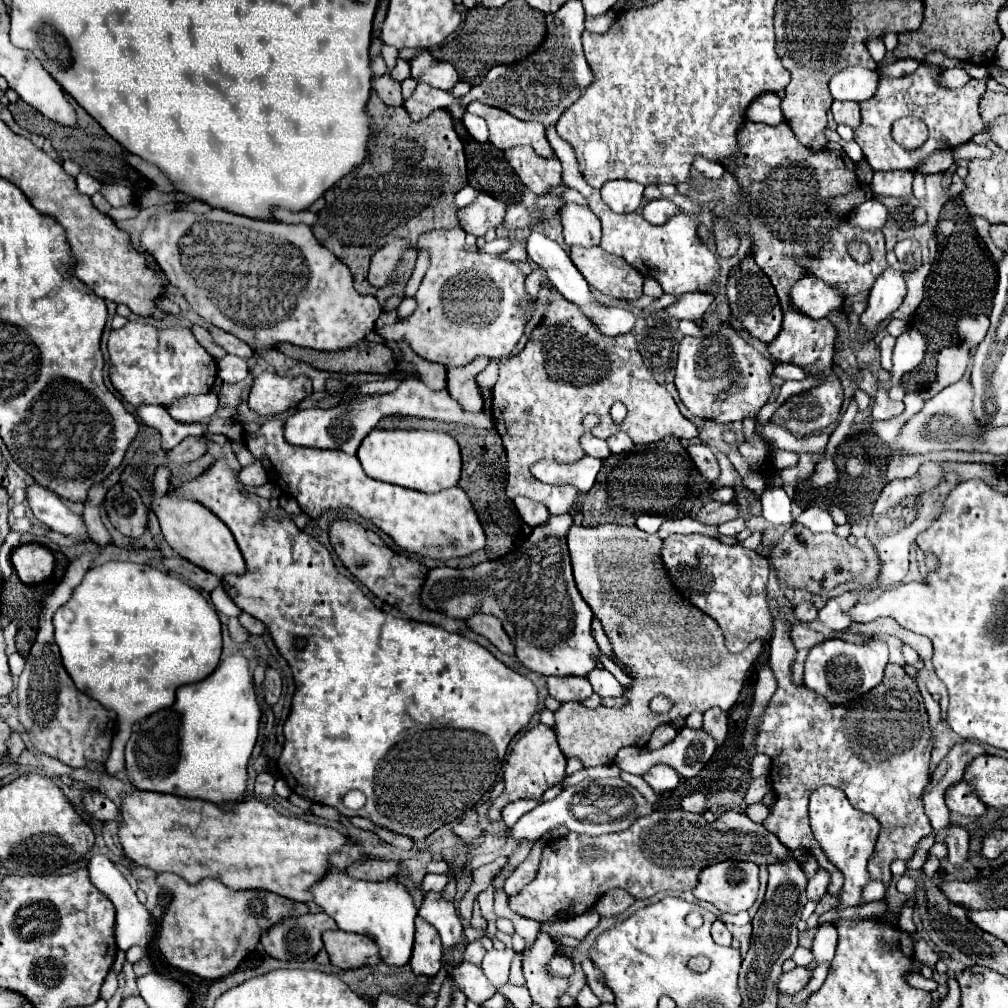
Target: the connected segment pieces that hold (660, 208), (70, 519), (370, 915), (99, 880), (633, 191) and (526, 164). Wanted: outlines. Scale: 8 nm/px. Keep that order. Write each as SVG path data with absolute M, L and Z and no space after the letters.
M652 200L644 206L642 210L642 216L646 222L652 222L652 224L664 224L670 216L674 216L676 212L680 212L680 208L676 204L672 204L670 200Z
M34 482L26 488L26 498L34 516L50 530L56 530L66 536L76 536L76 538L86 536L84 520L76 516L70 508L66 508L60 496L54 494L52 490Z
M356 842L346 844L346 848L340 848L330 856L330 868L322 880L318 880L310 892L314 896L314 902L336 920L338 928L344 932L360 930L362 934L374 938L380 946L382 962L392 966L404 966L408 964L412 956L412 944L414 944L414 918L418 914L418 908L406 890L402 882L396 878L388 878L384 882L372 882L372 880L352 880L348 876L348 868L352 864L368 860L370 854Z
M96 854L92 856L90 864L88 864L88 870L90 870L90 880L92 884L104 894L110 898L110 902L114 904L116 908L116 944L120 950L128 950L130 946L142 946L146 948L148 942L154 938L154 924L152 924L152 914L146 910L144 904L140 904L140 900L136 898L136 894L132 892L128 880L118 872L118 868L102 854Z
M610 180L602 186L602 200L610 206L610 210L622 214L622 212L634 212L642 202L644 186L636 184L634 180Z
M516 146L508 148L504 152L504 158L520 176L520 180L526 184L526 188L530 188L536 194L542 194L548 186L560 182L562 168L556 156L542 158L530 146Z

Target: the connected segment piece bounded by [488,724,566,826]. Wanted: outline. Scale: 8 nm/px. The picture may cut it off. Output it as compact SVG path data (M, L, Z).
M538 724L534 728L530 728L512 748L512 752L506 758L506 766L504 766L504 780L506 780L506 788L504 792L494 800L488 816L492 822L498 822L502 826L500 820L500 810L508 804L514 802L518 798L542 798L542 794L560 784L566 776L566 758L562 756L558 742L556 742L556 734L552 728Z

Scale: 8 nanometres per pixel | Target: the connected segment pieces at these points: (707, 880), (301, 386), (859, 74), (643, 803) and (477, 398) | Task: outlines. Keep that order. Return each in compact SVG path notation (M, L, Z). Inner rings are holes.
M738 860L712 864L704 868L704 872L700 872L698 884L692 890L692 894L696 896L696 900L714 904L720 912L738 914L742 910L748 910L756 902L756 896L758 896L758 866L752 862L738 862Z
M264 372L254 378L254 386L248 396L248 406L260 416L282 414L300 404L312 394L312 382L306 376L284 378L272 372Z
M852 66L832 76L830 92L834 100L864 102L876 94L878 80L880 80L878 72L862 68L862 66Z
M584 778L580 784L564 788L554 800L540 802L534 810L526 812L514 826L506 828L506 838L512 840L540 840L548 830L566 826L572 832L578 834L608 834L608 832L622 832L626 830L638 816L648 816L654 810L654 806L638 794L632 786L624 784L620 778Z
M476 358L460 368L448 370L448 392L454 400L460 402L464 410L480 412L482 408L482 394L476 382L476 376L490 364L488 358Z

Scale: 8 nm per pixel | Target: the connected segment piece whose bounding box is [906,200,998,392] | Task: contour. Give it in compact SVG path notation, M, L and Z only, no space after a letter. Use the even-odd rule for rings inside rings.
M952 200L946 202L940 212L940 218L938 218L936 236L938 236L938 256L936 256L932 270L924 282L924 300L920 302L920 306L914 312L914 318L910 322L916 330L920 330L928 338L928 352L926 352L922 364L906 376L908 392L922 390L924 386L928 386L934 380L938 352L946 346L960 344L960 338L956 332L956 324L958 324L960 316L982 312L984 306L992 304L994 290L996 290L996 274L998 274L996 268L992 264L988 264L984 254L980 256L980 262L976 262L972 256L974 250L980 252L986 248L976 234L972 216L966 210L966 206L956 204Z

